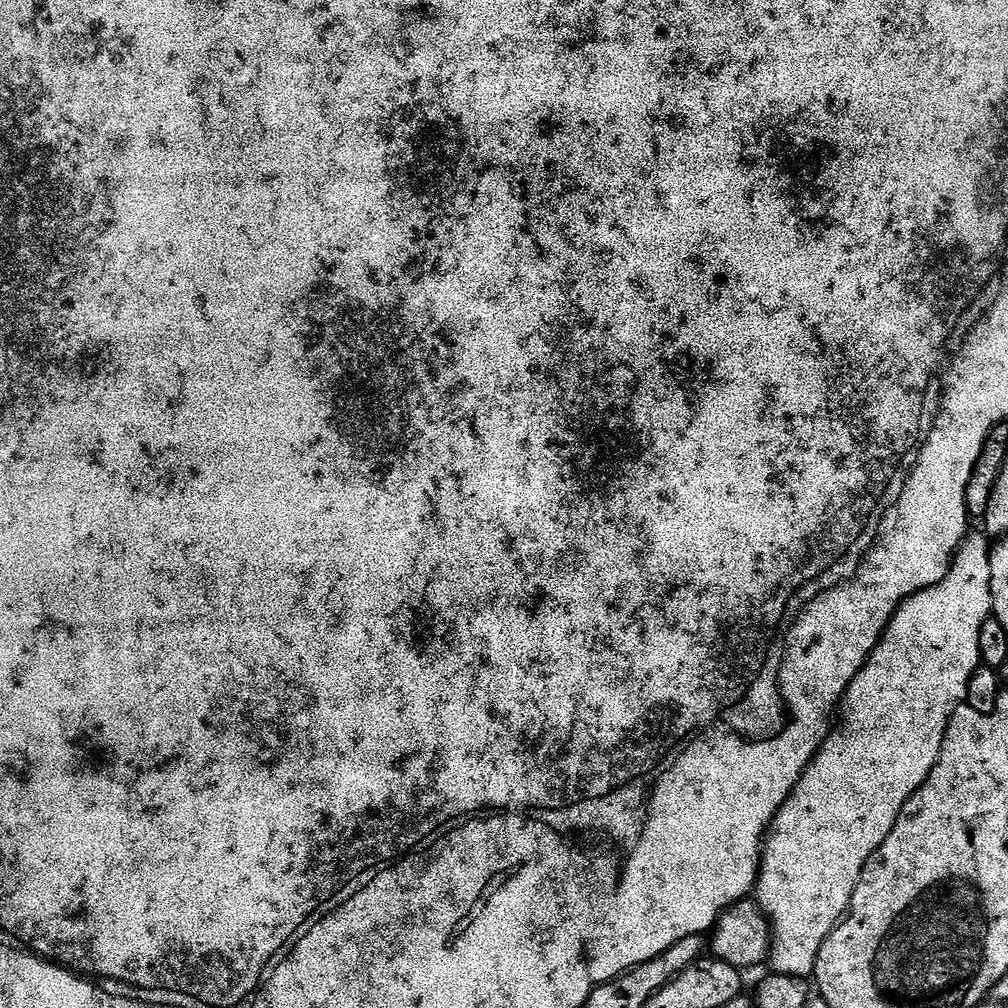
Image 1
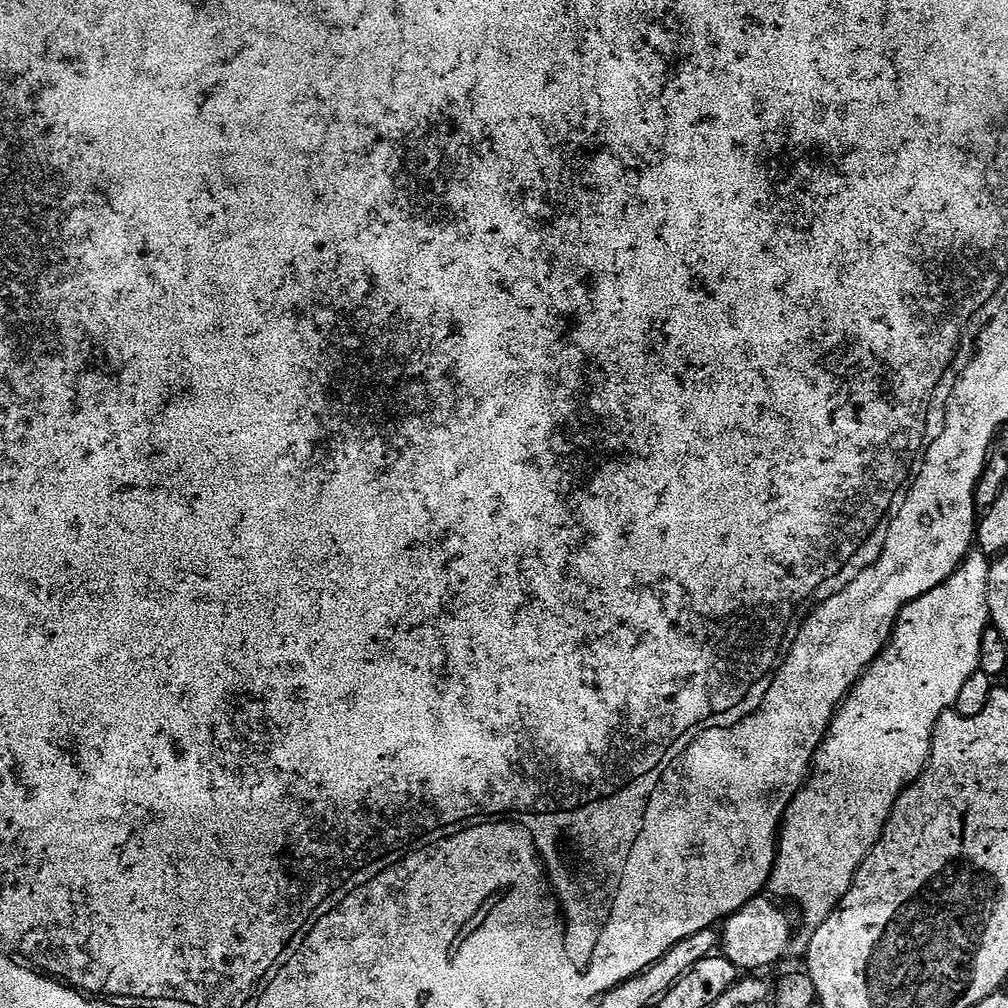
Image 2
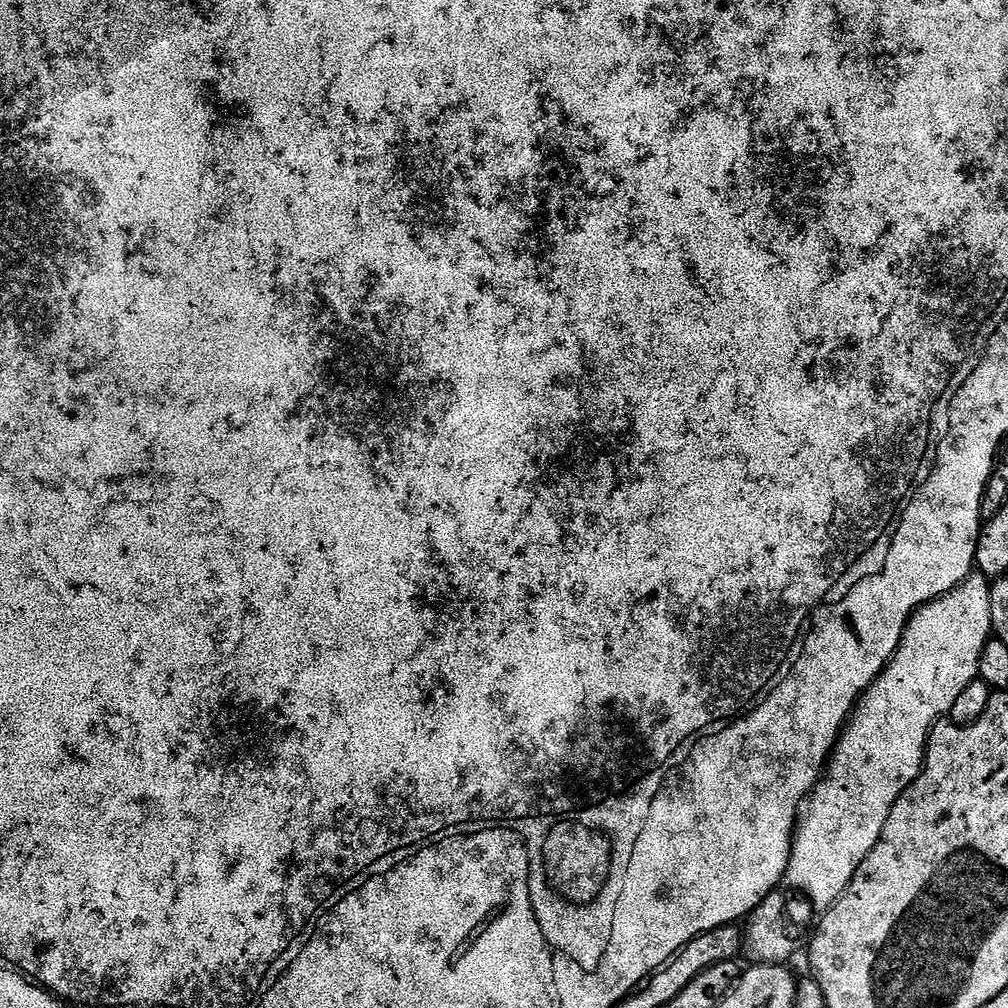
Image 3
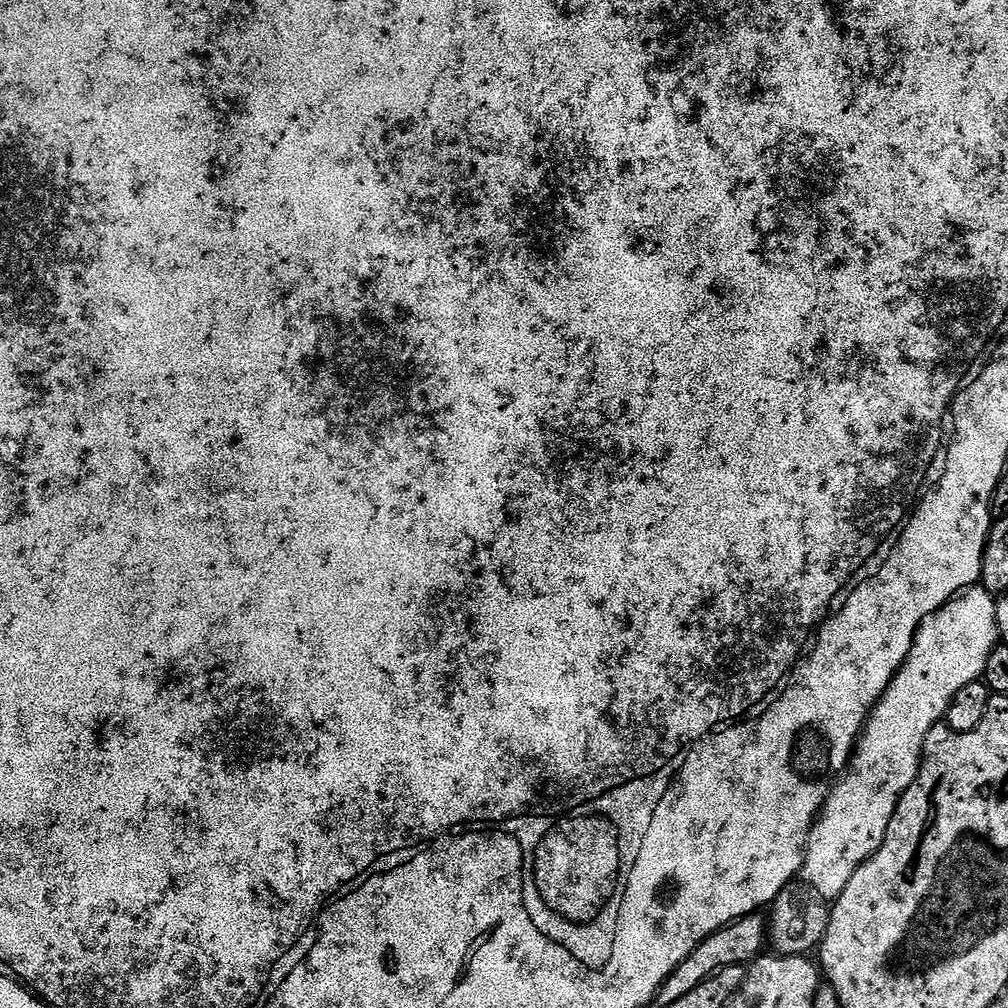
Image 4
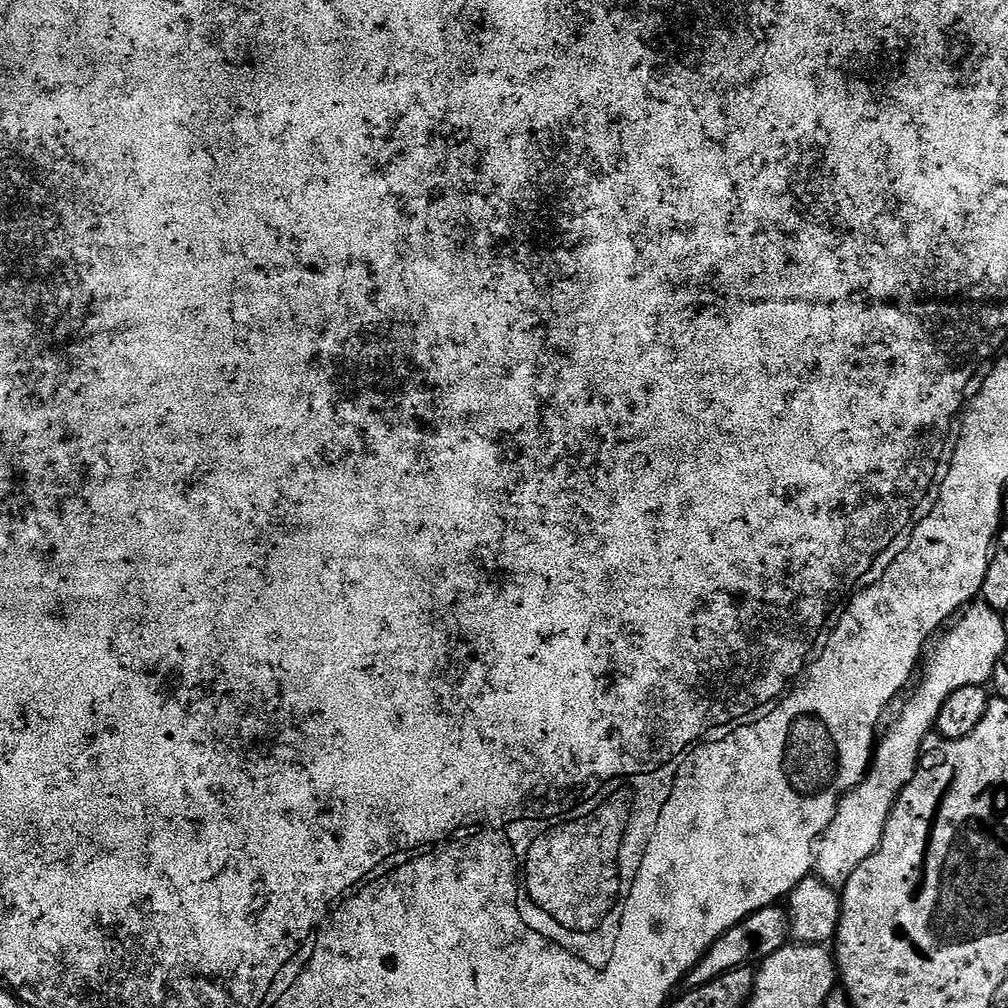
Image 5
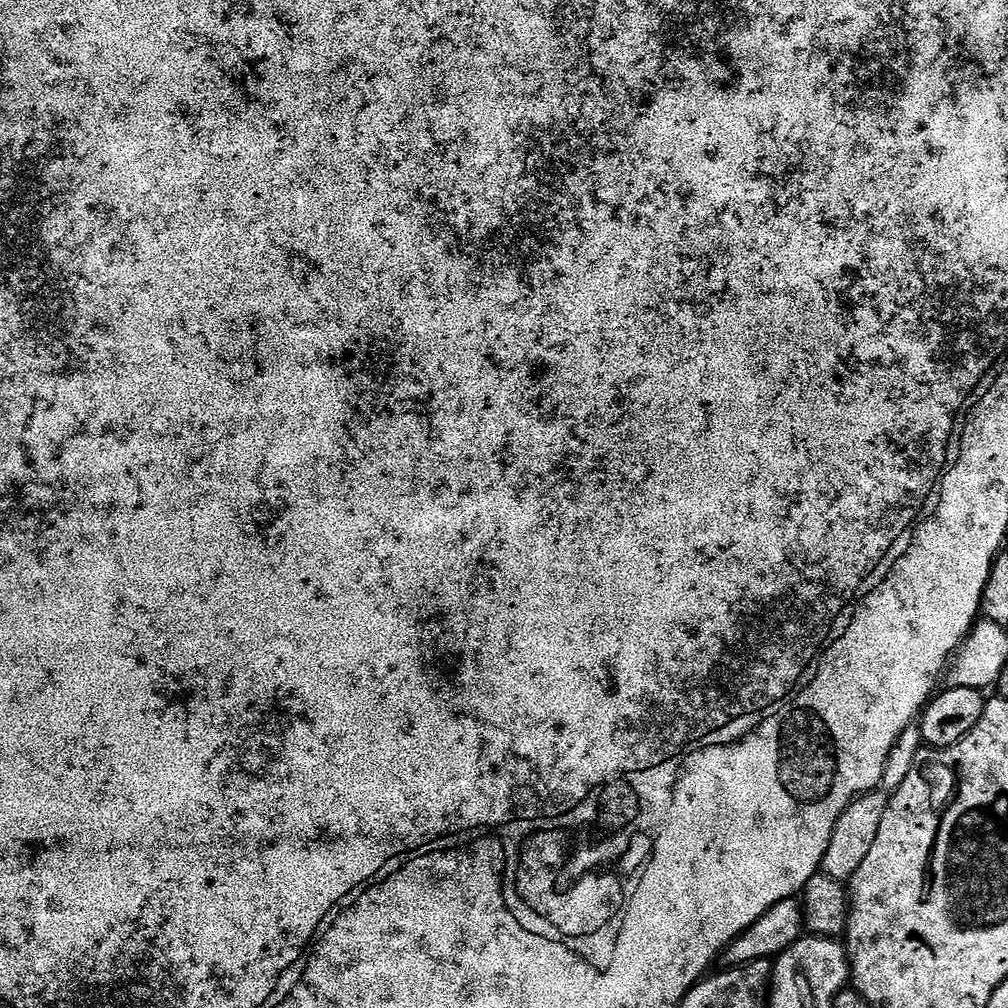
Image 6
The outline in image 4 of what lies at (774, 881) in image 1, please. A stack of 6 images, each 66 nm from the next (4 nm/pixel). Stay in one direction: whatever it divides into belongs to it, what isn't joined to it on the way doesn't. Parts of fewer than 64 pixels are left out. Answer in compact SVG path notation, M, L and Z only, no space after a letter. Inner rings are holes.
M983 586L966 588L959 596L946 601L937 612L930 613L918 626L910 654L894 674L890 686L873 706L860 739L856 742L851 764L831 785L828 801L820 809L808 835L802 880L822 899L835 902L842 890L846 890L850 878L854 878L854 870L858 870L858 866L862 866L882 846L890 818L894 818L894 810L902 794L906 794L914 778L918 778L920 761L924 759L924 743L930 730L947 717L954 694L958 694L962 686L970 686L983 677L986 658L990 658L990 650L996 648L1000 640L1000 627L996 621L997 603L997 597L987 592Z

